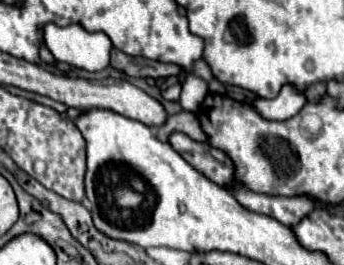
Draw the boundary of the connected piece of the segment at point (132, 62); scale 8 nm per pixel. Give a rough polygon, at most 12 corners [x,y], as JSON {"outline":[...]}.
{"outline":[[112,49],[110,65],[130,77],[170,77],[174,63],[130,57]]}

